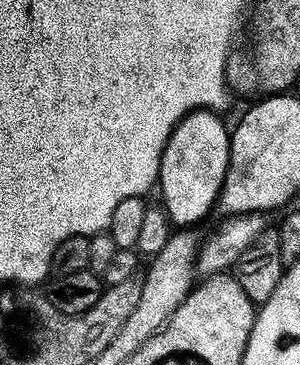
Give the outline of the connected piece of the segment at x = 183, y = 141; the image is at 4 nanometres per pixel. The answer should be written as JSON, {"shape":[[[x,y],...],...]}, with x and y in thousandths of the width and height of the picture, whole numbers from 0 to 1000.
{"shape":[[[633,304],[613,329],[567,364],[553,386],[553,408],[533,444],[533,488],[527,493],[530,553],[560,592],[563,614],[600,627],[627,627],[663,600],[690,595],[723,564],[740,518],[740,496],[760,460],[763,351],[730,312],[713,304]]]}

